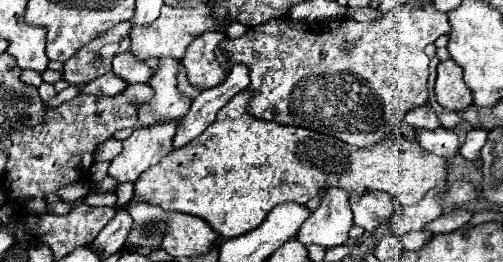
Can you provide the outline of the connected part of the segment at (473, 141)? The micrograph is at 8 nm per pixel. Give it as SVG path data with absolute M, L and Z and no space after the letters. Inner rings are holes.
M483 129L469 131L469 133L467 133L467 139L465 139L463 147L461 147L461 155L463 155L467 161L479 159L479 151L481 151L481 147L485 145L485 141L487 141L487 133L485 133Z

